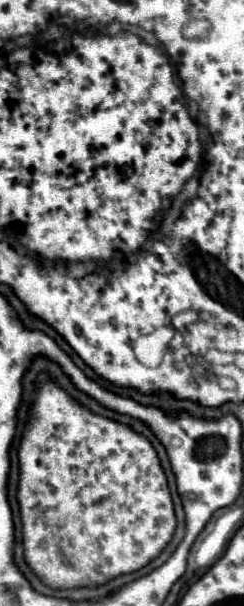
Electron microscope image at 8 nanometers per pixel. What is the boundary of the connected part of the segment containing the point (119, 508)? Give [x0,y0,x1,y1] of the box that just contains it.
[18,377,176,589]

